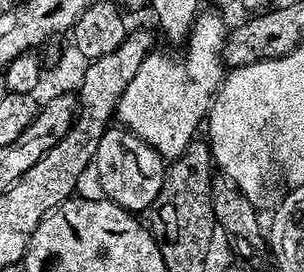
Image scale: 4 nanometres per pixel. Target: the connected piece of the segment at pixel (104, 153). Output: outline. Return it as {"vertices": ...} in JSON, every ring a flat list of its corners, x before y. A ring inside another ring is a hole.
{"vertices":[[122,126,108,127,97,146,93,161,93,173,99,179,99,188,103,191,100,193,117,206,136,214,146,213,150,209,161,190,164,171,165,161,157,154,157,150]]}

